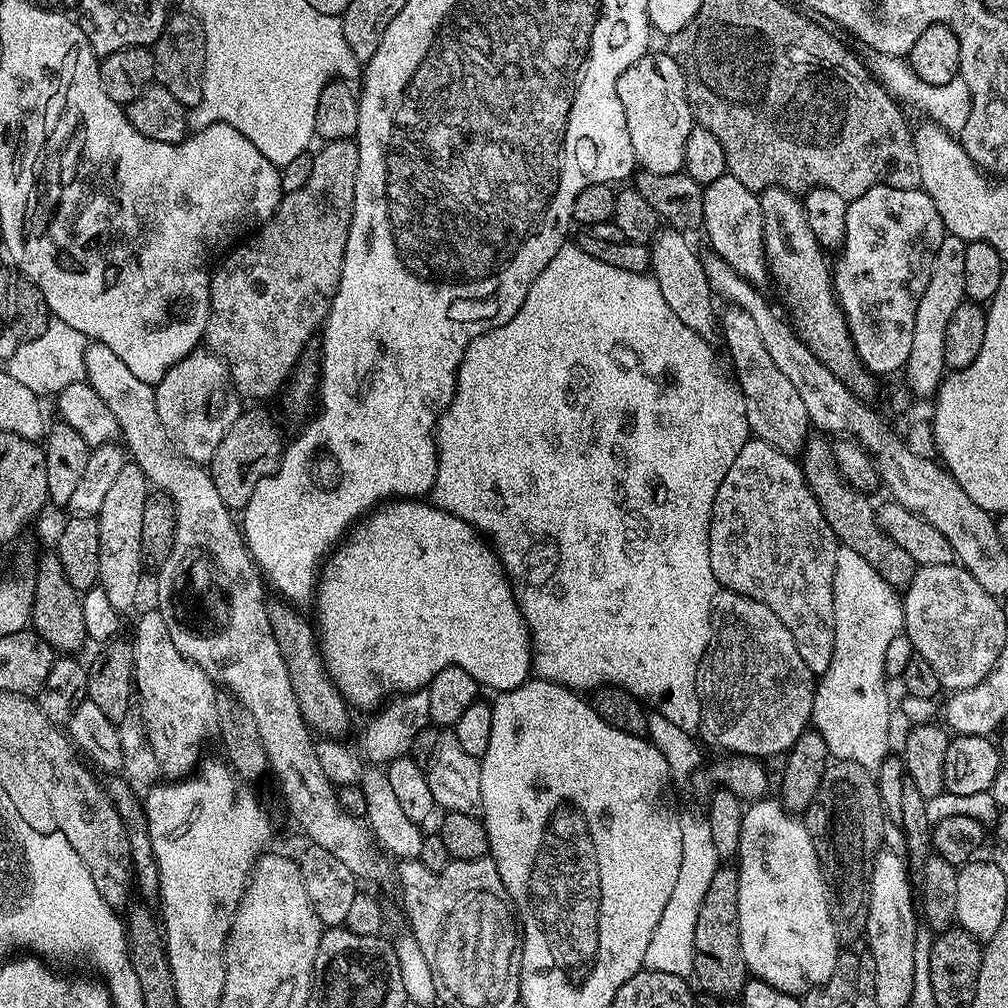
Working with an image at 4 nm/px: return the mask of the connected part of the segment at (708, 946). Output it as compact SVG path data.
M722 866L717 870L713 880L710 882L710 886L706 890L706 898L702 898L702 910L698 910L698 926L694 926L694 966L692 967L692 971L695 979L700 979L700 984L704 987L701 989L707 995L717 998L725 998L724 996L739 997L740 993L744 991L744 984L750 978L748 967L742 958L742 942L740 941L740 931L738 930L738 871L735 867L728 868L728 866Z

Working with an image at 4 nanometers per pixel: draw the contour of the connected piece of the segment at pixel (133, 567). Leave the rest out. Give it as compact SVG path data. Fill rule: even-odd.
M125 462L118 479L110 486L102 502L98 517L100 535L100 578L98 587L106 590L110 606L121 614L127 614L140 596L140 572L144 568L142 558L142 510L150 495L150 485L137 464Z

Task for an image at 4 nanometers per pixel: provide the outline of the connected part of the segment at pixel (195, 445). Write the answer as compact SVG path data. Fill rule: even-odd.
M211 350L191 352L182 362L178 362L165 376L154 385L158 402L158 419L168 435L168 442L182 456L187 456L194 464L207 465L214 458L214 450L218 450L218 442L226 438L226 430L234 426L234 422L242 414L242 397L236 391L230 370L226 362Z

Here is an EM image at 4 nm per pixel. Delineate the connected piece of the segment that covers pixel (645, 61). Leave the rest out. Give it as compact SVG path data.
M664 50L645 52L642 58L638 58L638 62L634 62L634 66L627 68L618 78L618 98L626 114L626 130L630 130L630 146L634 146L637 165L650 174L674 174L681 171L686 158L686 140L690 138L694 117L678 62L674 62L674 58Z

